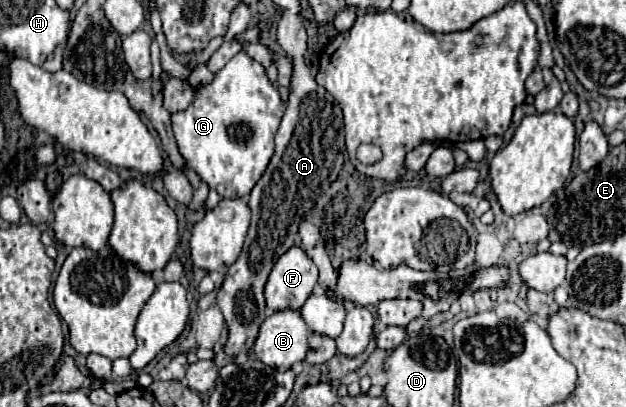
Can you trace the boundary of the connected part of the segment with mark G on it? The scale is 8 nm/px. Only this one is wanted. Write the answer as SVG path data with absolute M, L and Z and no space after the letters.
M244 51L236 53L208 85L196 89L196 97L188 109L172 113L172 129L182 157L188 167L198 173L198 177L216 189L222 197L246 197L250 195L256 181L262 177L270 157L274 155L274 135L278 131L280 119L284 115L284 101L276 85L268 79L266 69Z

